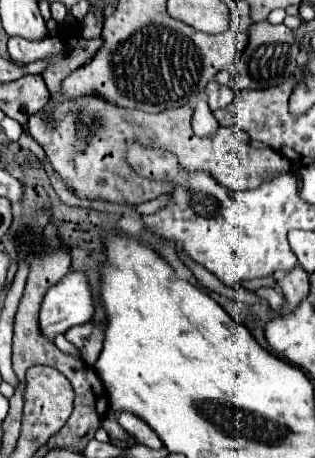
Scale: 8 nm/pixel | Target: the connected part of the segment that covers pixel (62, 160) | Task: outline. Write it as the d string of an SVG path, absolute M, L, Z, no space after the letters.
M62 23L58 31L58 39L64 43L64 51L44 59L48 67L40 73L50 91L48 115L46 109L28 117L30 135L42 145L52 169L64 179L66 187L80 199L90 201L110 201L110 203L144 203L156 199L166 193L170 185L152 183L138 177L124 161L124 153L134 139L150 147L170 149L178 155L178 161L188 171L210 171L216 181L228 189L254 189L262 181L268 181L272 175L282 171L290 171L290 161L278 155L274 149L254 149L250 147L250 137L234 127L218 127L208 137L198 137L192 131L192 109L178 107L166 113L142 113L138 109L122 109L110 101L102 101L102 97L62 97L60 85L64 77L74 73L78 67L90 63L94 53L102 47L102 37L98 39L82 39L78 33L78 25Z

